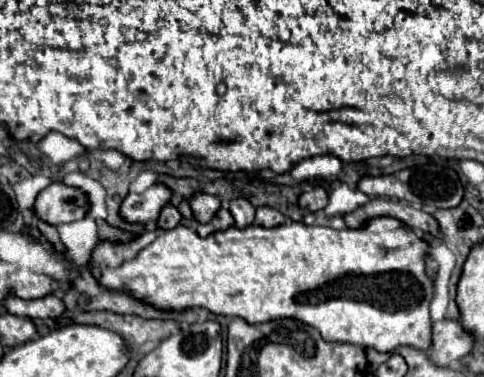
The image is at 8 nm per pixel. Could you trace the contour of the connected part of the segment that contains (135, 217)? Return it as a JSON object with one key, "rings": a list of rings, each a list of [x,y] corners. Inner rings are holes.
{"rings":[[[154,184],[142,194],[128,194],[120,206],[122,220],[130,224],[146,224],[148,220],[156,220],[162,206],[170,200],[170,190],[162,184]]]}

